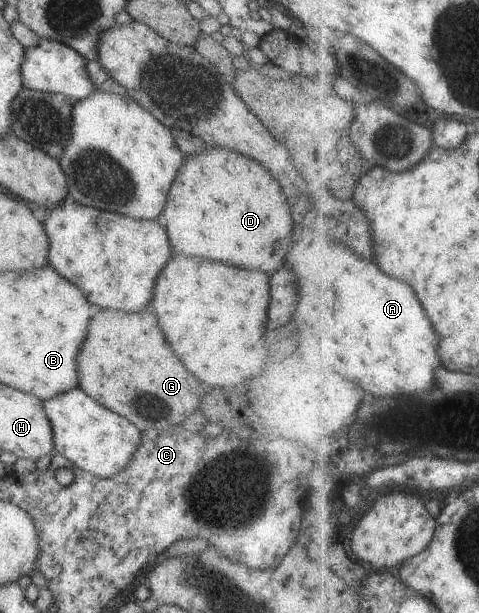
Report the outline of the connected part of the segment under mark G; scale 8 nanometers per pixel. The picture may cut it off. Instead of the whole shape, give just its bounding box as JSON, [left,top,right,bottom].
[78,305,204,431]

